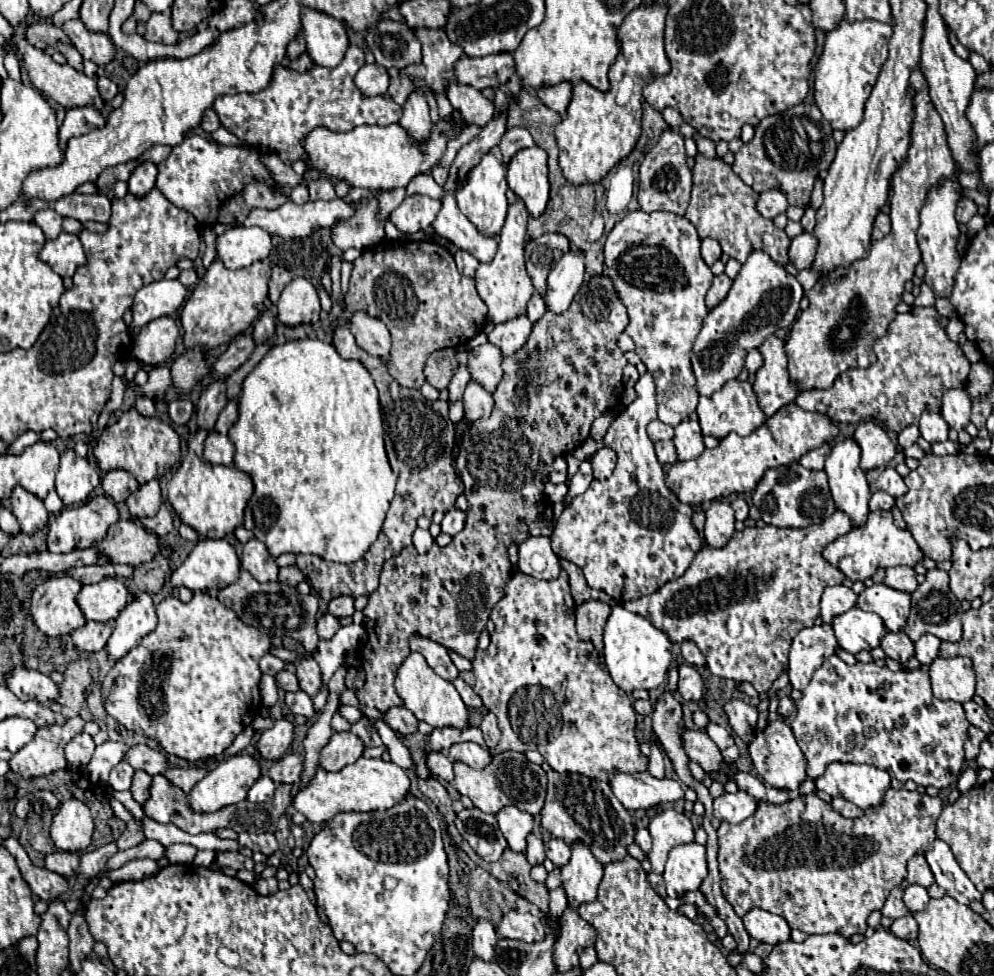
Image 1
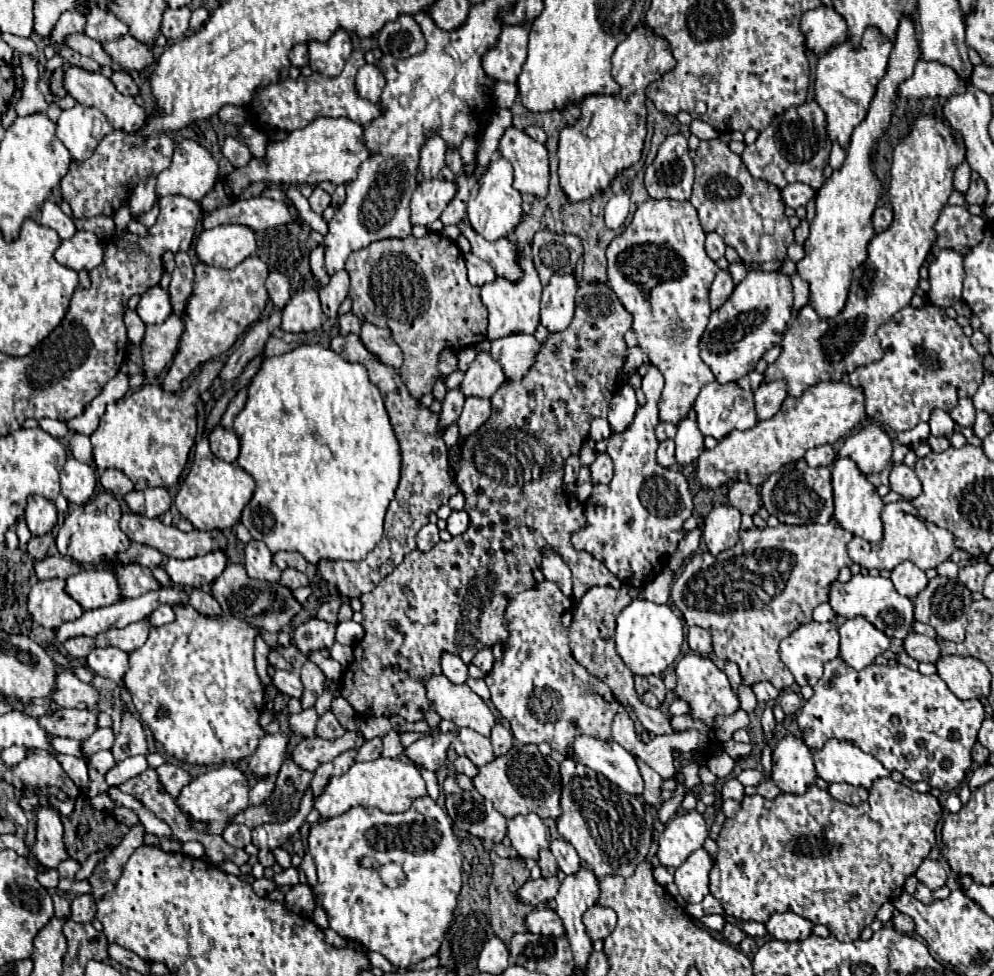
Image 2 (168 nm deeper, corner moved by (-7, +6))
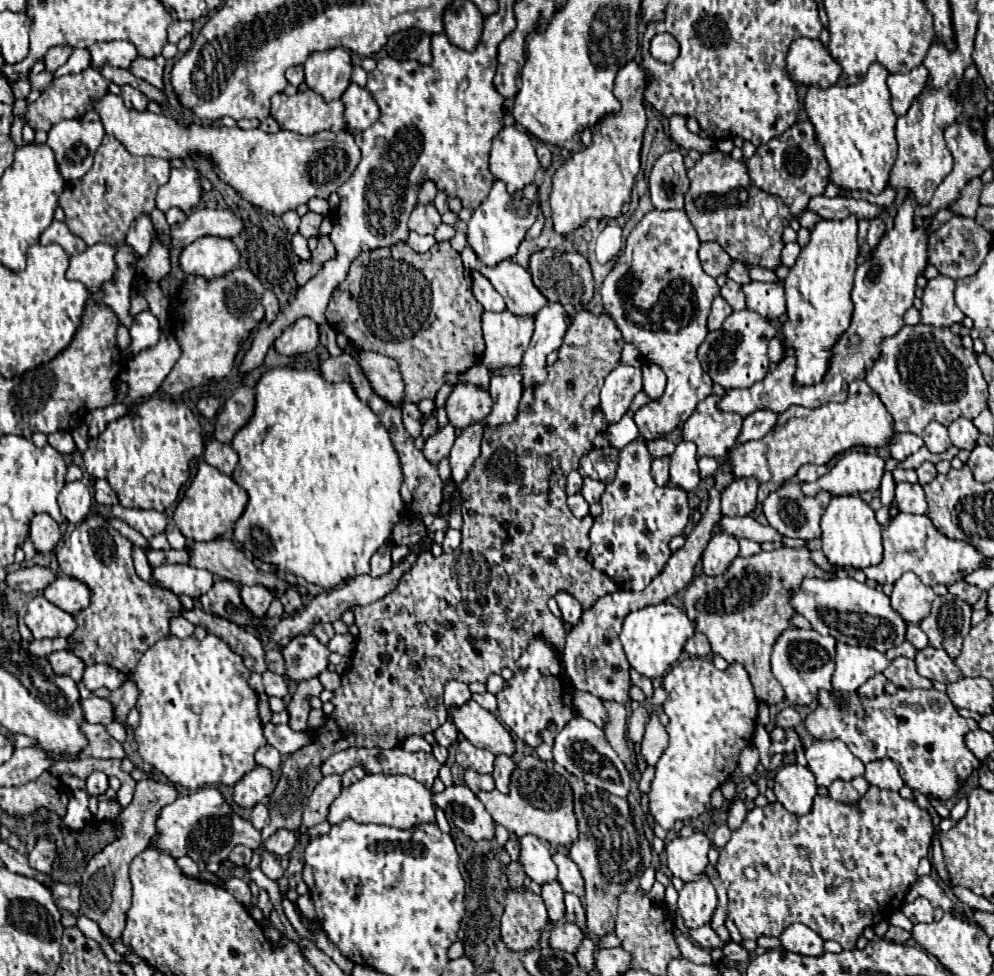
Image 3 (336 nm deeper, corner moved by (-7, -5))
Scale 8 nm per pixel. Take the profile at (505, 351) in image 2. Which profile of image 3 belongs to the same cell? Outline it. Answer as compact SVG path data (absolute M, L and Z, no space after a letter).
M501 368L493 372L489 394L493 400L491 414L481 420L481 426L499 428L503 424L511 424L519 412L521 400L521 374L519 368Z

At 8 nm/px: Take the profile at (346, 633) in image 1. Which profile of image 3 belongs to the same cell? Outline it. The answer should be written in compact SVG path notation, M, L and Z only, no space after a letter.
M335 634L327 646L331 652L337 652L341 656L351 656L355 648L355 638L351 634Z

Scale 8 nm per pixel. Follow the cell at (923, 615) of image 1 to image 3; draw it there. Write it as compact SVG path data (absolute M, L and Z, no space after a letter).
M953 594L937 596L933 600L931 614L925 620L921 620L919 626L927 634L929 646L943 648L951 658L957 658L961 652L961 646L963 646L963 638L967 636L967 632L971 628L971 606L965 604L963 600L957 600L957 596L953 596Z

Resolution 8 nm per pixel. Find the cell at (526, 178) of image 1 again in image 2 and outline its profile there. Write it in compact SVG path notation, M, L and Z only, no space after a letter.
M509 127L499 143L499 153L513 165L513 187L521 195L545 197L549 185L549 161L545 145L533 141L525 131Z

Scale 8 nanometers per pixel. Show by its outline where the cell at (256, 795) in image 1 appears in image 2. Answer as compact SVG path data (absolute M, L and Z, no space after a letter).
M263 777L263 779L259 779L259 781L255 783L255 787L249 791L249 803L251 803L251 805L259 805L259 803L263 803L263 801L271 795L273 787L275 787L275 781L273 781L271 777Z

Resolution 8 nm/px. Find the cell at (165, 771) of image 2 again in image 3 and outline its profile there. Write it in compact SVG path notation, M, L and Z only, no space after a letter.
M139 780L135 784L135 794L133 800L129 802L129 806L125 806L119 814L119 826L121 826L121 836L111 842L109 846L105 846L101 852L97 852L85 872L83 872L83 880L81 880L81 912L91 918L93 922L99 924L101 932L119 942L121 934L125 930L125 914L131 908L131 882L129 882L129 864L133 862L133 858L137 854L141 854L151 838L153 838L153 820L157 820L157 812L161 812L161 808L165 804L171 804L177 798L177 790L169 784L163 782L155 782L155 780Z

